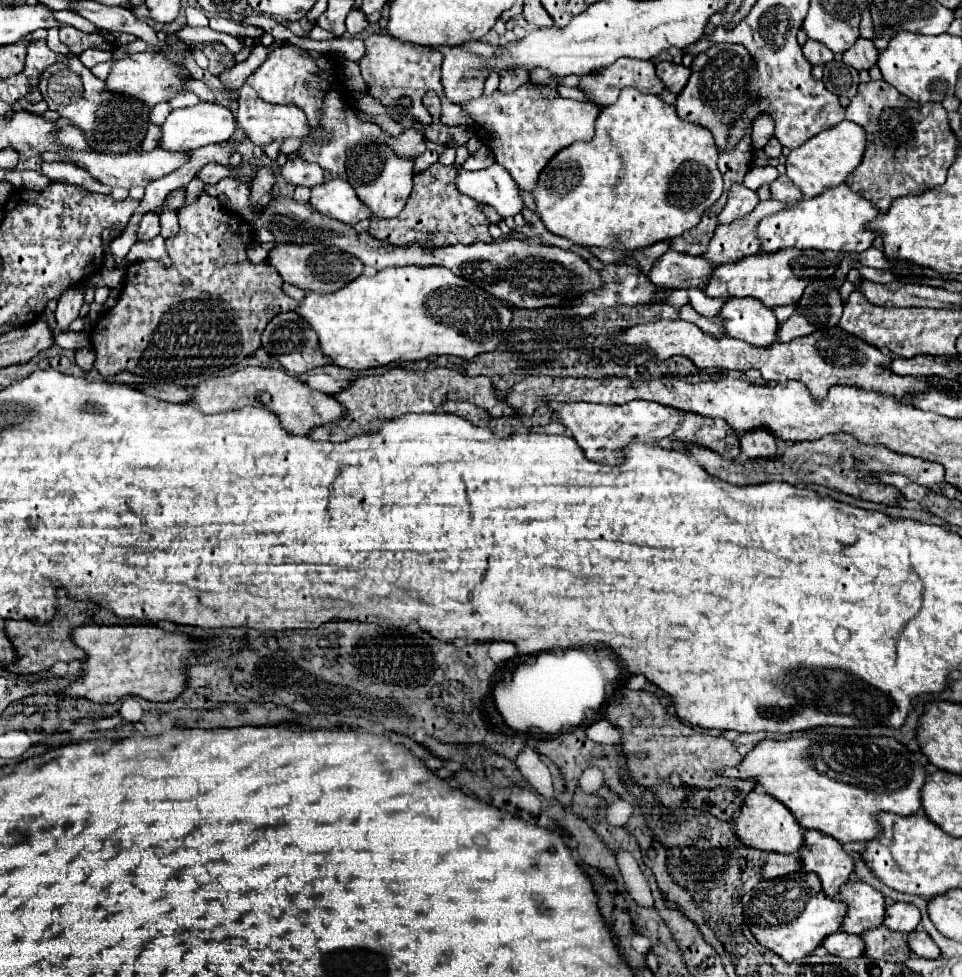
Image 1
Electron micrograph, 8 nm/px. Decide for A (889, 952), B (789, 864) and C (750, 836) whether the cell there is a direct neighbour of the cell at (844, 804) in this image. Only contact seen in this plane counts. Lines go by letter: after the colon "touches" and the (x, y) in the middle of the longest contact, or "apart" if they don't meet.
A: apart
B: apart
C: touches (787, 808)

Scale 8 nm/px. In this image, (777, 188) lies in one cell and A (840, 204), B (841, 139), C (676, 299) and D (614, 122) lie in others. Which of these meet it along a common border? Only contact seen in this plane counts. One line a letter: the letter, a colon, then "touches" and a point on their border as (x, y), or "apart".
A: touches (796, 202)
B: touches (795, 184)
C: apart
D: apart

